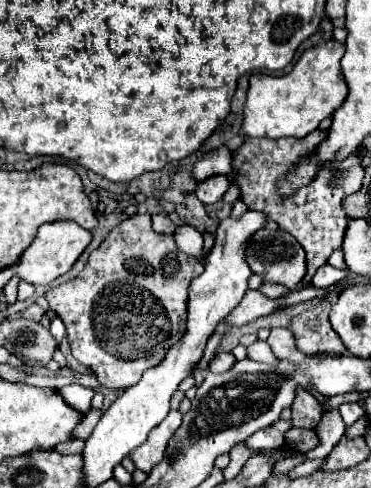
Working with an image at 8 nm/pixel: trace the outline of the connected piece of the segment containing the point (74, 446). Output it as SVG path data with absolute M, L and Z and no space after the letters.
M71 440L69 444L57 444L57 452L59 454L81 454L83 448L83 440Z

